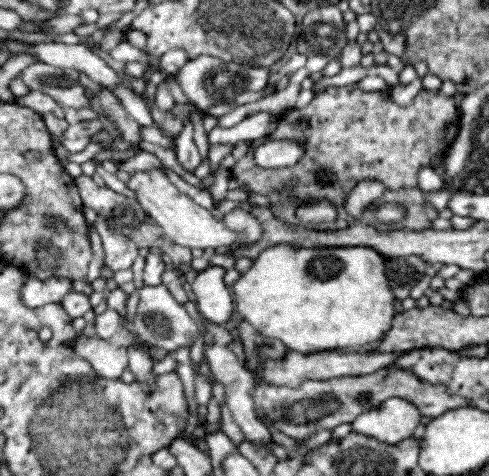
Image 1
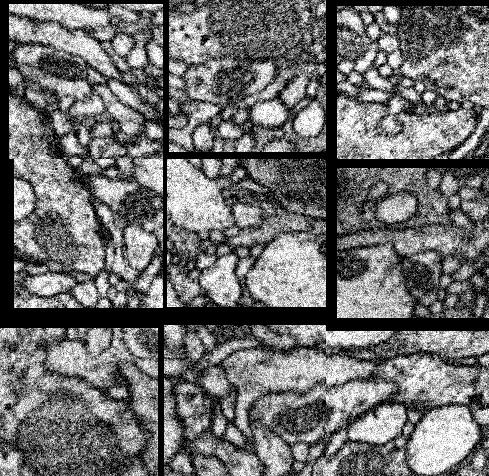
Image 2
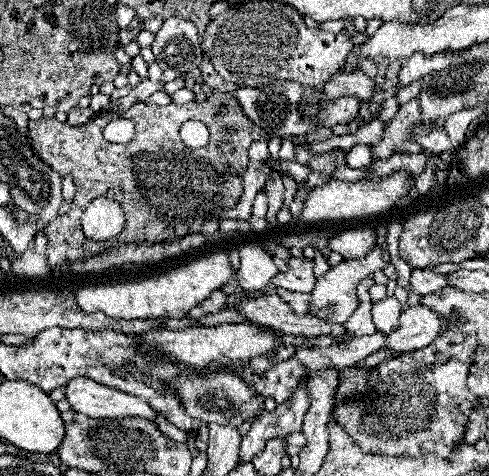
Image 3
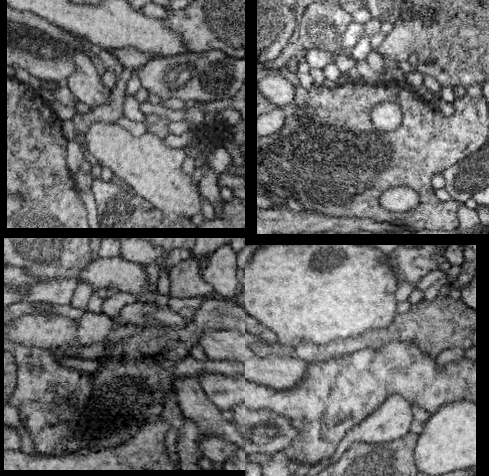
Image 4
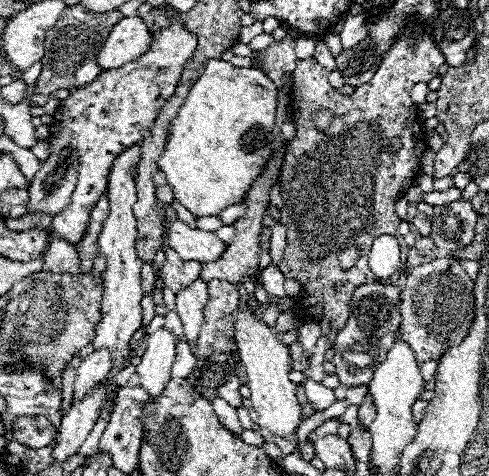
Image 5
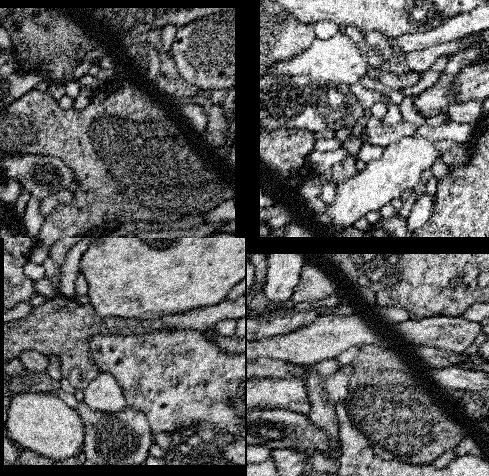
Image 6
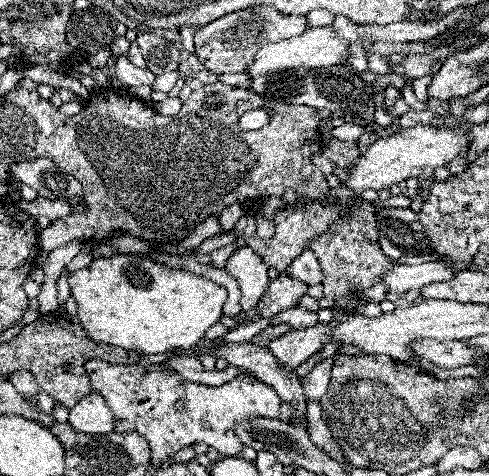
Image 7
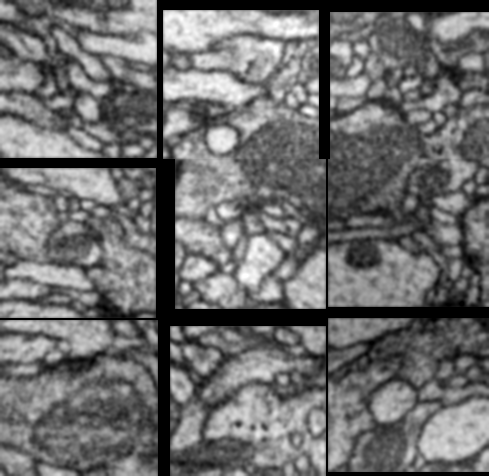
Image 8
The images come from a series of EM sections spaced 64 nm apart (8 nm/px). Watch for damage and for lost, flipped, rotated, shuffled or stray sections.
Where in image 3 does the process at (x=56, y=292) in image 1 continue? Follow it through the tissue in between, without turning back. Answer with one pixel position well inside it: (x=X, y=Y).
(x=481, y=282)

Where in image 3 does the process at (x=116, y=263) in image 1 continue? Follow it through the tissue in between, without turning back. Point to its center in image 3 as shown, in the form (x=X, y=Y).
(x=351, y=243)

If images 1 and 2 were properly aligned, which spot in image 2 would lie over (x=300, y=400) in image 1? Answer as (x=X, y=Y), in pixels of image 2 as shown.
(x=309, y=403)

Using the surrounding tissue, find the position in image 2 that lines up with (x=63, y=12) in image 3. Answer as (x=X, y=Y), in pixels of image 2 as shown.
(x=459, y=17)

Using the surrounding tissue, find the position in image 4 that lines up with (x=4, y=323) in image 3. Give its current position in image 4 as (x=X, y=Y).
(x=462, y=333)

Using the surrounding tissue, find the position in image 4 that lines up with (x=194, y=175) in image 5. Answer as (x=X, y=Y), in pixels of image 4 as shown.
(x=278, y=299)

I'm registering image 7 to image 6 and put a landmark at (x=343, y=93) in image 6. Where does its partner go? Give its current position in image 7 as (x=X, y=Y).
(x=344, y=75)

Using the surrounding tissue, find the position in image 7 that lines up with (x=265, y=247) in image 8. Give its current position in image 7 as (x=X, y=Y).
(x=235, y=261)

